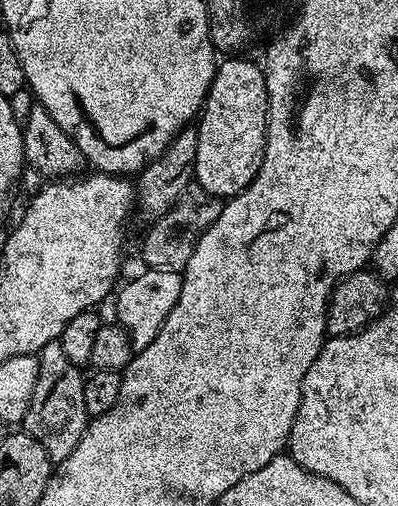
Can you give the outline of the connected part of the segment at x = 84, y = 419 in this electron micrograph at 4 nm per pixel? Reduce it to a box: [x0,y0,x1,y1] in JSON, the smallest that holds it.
[22,341,90,464]

